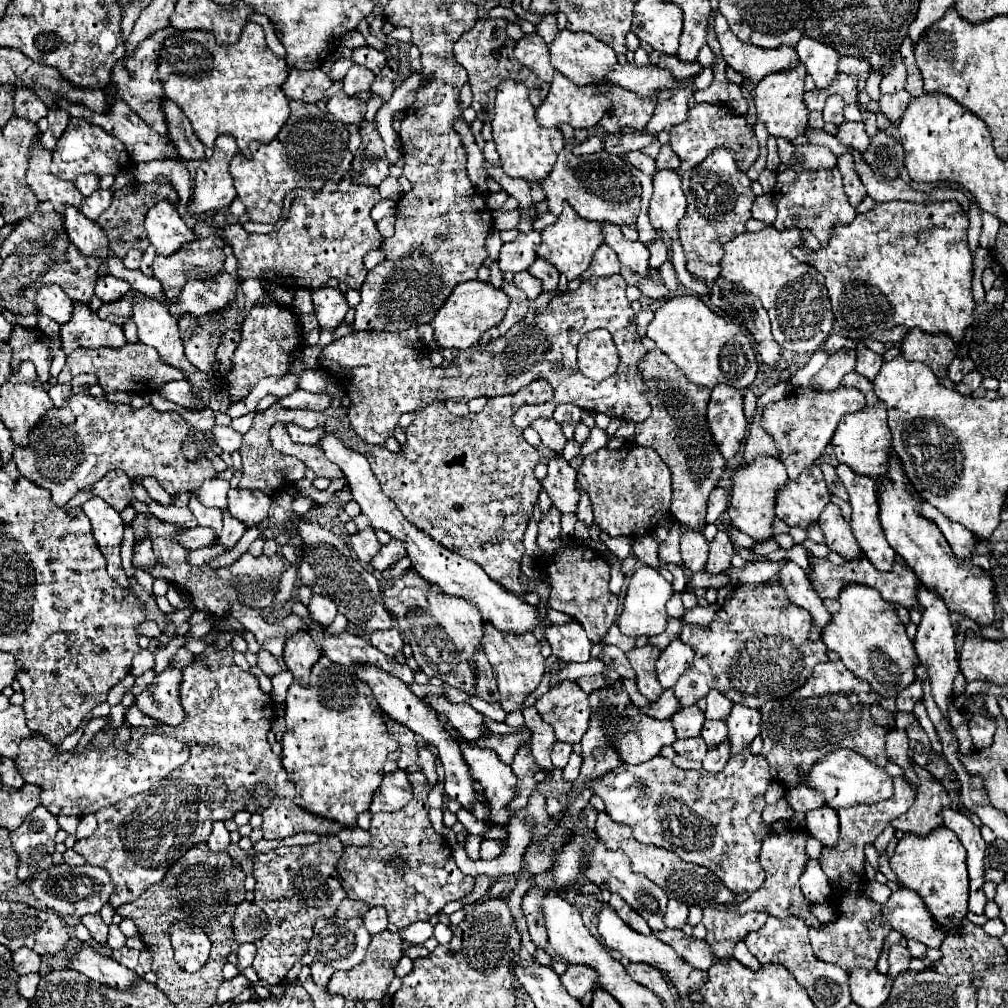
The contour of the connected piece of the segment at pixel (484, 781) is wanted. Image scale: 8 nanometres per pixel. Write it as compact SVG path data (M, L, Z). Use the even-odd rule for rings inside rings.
M437 713L437 719L445 729L453 731L459 737L459 747L467 757L471 775L475 775L475 779L481 783L485 797L491 803L491 811L495 811L495 821L499 825L507 823L513 817L513 813L507 811L505 805L515 797L515 775L511 767L505 765L493 749L471 745L465 737L461 737L459 729L455 731L455 727L449 723L445 713Z

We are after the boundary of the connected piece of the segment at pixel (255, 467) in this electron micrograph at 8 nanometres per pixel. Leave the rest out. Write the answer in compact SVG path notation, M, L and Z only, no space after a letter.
M271 405L269 409L255 413L253 425L243 435L243 443L241 443L241 449L239 449L241 457L243 457L243 477L239 481L239 487L261 491L261 493L265 493L269 497L273 497L279 491L293 489L305 477L305 469L307 467L299 459L275 451L269 445L269 429L277 421L281 421L281 423L295 423L295 425L299 425L303 429L313 429L313 427L323 427L325 419L327 419L325 413L315 413L315 411L307 411L307 409L285 409L281 405Z

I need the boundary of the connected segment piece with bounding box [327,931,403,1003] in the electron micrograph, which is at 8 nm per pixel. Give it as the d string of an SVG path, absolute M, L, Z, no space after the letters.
M383 931L383 933L379 933L371 939L371 945L367 949L367 955L365 955L363 963L359 963L351 971L335 971L333 973L333 977L327 985L327 991L343 995L345 999L353 999L353 1001L375 999L375 1001L383 1003L383 995L387 993L387 987L395 977L395 965L399 963L401 955L403 955L401 935L393 933L393 931Z

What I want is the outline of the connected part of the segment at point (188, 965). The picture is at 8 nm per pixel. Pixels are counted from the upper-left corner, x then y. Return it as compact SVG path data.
M186 922L173 924L169 929L171 945L175 949L175 961L187 973L199 971L207 957L211 941L201 931L201 927Z

